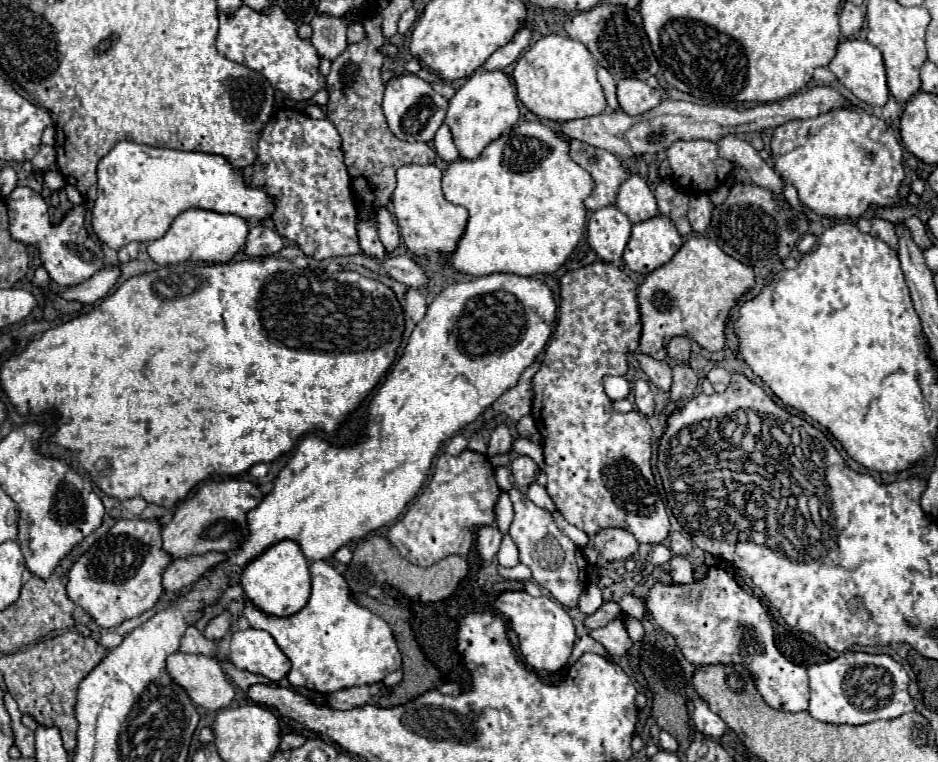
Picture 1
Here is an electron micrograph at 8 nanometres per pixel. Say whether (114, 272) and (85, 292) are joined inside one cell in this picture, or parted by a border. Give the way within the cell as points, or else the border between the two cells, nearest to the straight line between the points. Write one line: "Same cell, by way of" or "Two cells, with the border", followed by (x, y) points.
Same cell, by way of (101, 287)

